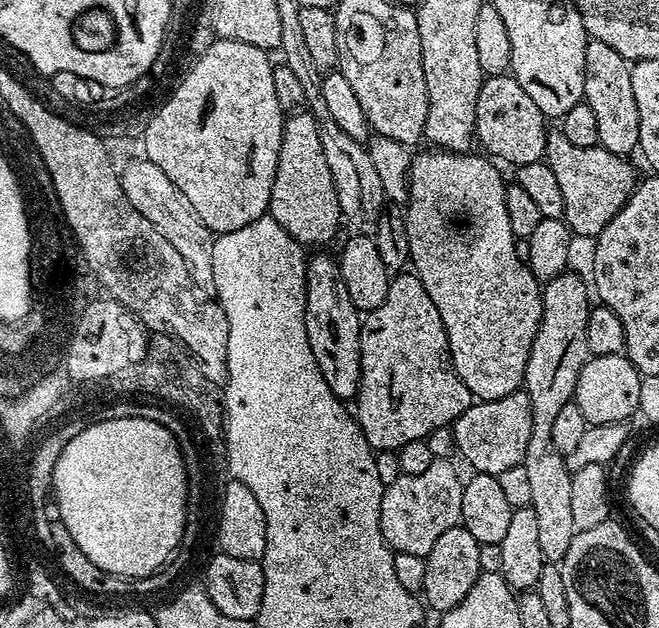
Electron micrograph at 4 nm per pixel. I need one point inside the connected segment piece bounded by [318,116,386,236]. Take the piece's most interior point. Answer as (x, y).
(360, 196)

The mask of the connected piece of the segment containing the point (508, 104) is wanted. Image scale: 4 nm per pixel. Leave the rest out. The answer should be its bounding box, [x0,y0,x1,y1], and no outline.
[475,74,550,166]

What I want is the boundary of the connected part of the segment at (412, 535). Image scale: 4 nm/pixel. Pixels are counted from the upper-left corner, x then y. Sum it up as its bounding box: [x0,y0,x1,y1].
[380,458,464,557]

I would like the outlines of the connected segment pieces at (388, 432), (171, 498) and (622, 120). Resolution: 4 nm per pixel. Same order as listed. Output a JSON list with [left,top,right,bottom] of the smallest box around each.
[[354,274,474,452],[51,416,188,578],[583,39,639,158]]

